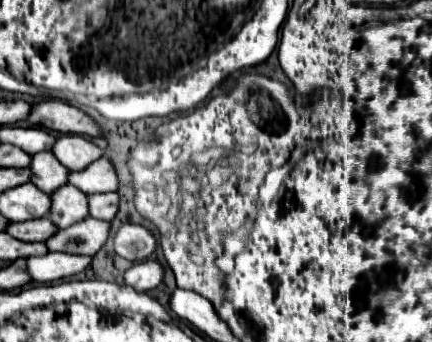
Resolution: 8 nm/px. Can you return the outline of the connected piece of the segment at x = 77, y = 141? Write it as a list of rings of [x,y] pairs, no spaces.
[[[63,135],[53,145],[53,155],[71,171],[83,171],[95,159],[103,157],[103,151],[83,135]]]

